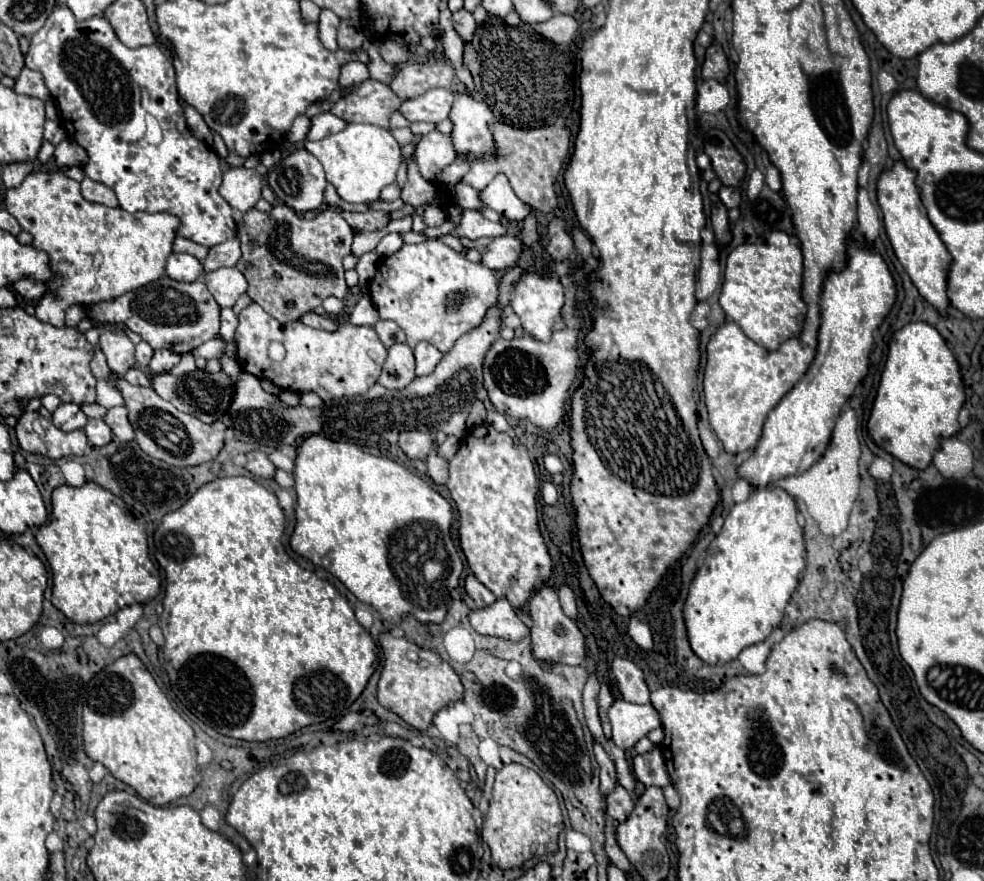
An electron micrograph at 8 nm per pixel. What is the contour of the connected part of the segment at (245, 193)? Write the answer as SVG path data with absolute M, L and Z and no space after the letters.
M237 167L225 171L219 193L233 209L245 213L253 209L255 203L259 201L261 187L263 187L263 177L255 169Z

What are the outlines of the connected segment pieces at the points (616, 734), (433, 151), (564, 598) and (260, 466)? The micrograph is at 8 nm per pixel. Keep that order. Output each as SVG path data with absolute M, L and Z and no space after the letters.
M617 699L609 709L609 719L613 725L613 743L623 750L634 747L651 729L661 727L659 713L651 703L633 705Z
M433 131L425 135L423 141L417 145L415 157L423 179L427 179L429 183L437 183L437 175L457 159L457 153L451 135Z
M561 587L559 589L559 599L561 599L561 607L563 607L563 613L569 617L569 619L577 619L577 605L575 605L575 595L569 587Z
M263 451L247 453L245 469L251 471L255 477L263 477L263 479L273 479L273 475L275 475L275 465L269 461L267 453L263 453Z

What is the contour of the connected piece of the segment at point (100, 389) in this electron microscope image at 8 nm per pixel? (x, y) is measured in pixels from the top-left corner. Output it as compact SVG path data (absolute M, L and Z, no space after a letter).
M111 371L111 375L107 379L97 381L97 403L105 409L111 409L115 405L123 405L121 391L115 387L117 379L119 379L119 375L115 371Z

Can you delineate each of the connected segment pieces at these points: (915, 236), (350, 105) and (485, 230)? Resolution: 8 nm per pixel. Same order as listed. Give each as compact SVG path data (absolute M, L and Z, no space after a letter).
M897 161L893 169L883 171L877 183L877 201L883 211L885 231L891 239L899 263L905 267L919 293L941 313L941 317L947 317L947 275L951 267L951 255L937 235L935 227L927 219L927 211L915 187L915 171L911 171L903 161Z
M365 79L355 93L343 95L331 113L339 115L347 123L371 123L379 127L389 125L393 111L401 107L401 99L383 83L375 79Z
M465 209L461 213L461 221L453 227L453 231L449 235L453 237L467 237L467 239L479 239L479 237L502 236L506 233L503 223L493 223L489 219L485 219L479 211L469 211Z

